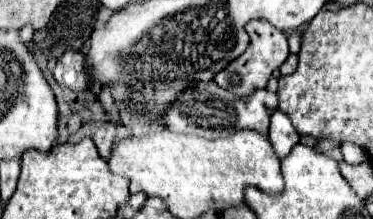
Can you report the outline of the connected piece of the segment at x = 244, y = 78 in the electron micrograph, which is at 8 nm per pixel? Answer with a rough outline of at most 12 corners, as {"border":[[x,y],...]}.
{"border":[[251,22],[251,46],[213,78],[237,96],[265,88],[289,56],[285,32]]}

